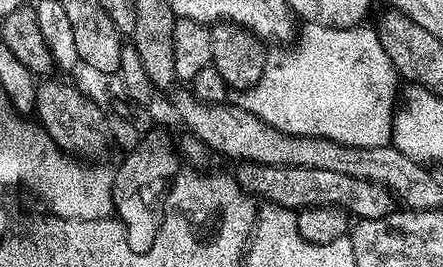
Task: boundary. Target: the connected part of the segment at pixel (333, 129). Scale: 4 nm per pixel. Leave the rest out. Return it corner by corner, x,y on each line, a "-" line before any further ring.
312,20
307,24
304,30
302,27
298,31
299,43
295,50
277,55
263,67
263,77
257,83
257,91
271,105
271,111
266,111
265,114
267,121
277,127
282,127
283,122
292,122
296,131
318,132
324,139
345,146
362,148
388,145
391,142
391,126
395,123
397,91
400,89
401,78
387,55
380,31
376,27
374,30
367,26
368,24
324,26

